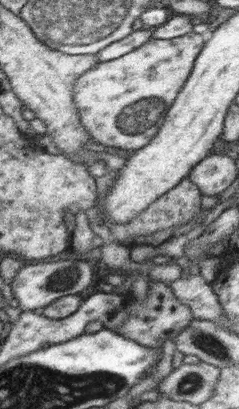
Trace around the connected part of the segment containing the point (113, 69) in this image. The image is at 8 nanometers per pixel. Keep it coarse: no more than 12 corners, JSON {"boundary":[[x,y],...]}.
{"boundary":[[206,37],[98,62],[74,100],[94,142],[148,146]]}

